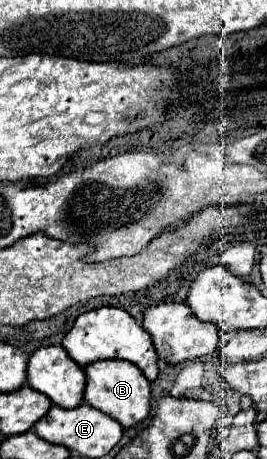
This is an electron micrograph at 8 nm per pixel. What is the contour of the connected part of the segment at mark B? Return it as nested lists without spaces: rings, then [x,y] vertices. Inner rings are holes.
[[[119,359],[95,363],[89,369],[85,369],[87,375],[87,387],[85,387],[85,403],[91,407],[107,413],[109,417],[115,417],[123,429],[139,425],[143,419],[149,417],[151,411],[151,385],[145,379],[145,375],[139,371],[139,367],[131,363],[123,363]]]

